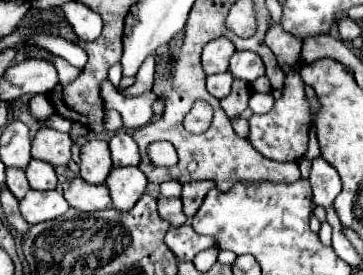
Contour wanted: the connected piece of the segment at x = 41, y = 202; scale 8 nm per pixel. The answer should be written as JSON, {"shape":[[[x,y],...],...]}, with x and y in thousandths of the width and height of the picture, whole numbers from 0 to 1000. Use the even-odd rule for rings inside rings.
{"shape":[[[83,691],[61,727],[55,727],[55,771],[61,793],[77,815],[105,815],[127,800],[165,793],[187,764],[187,735],[171,713],[171,698],[143,691],[143,698],[105,698]]]}

